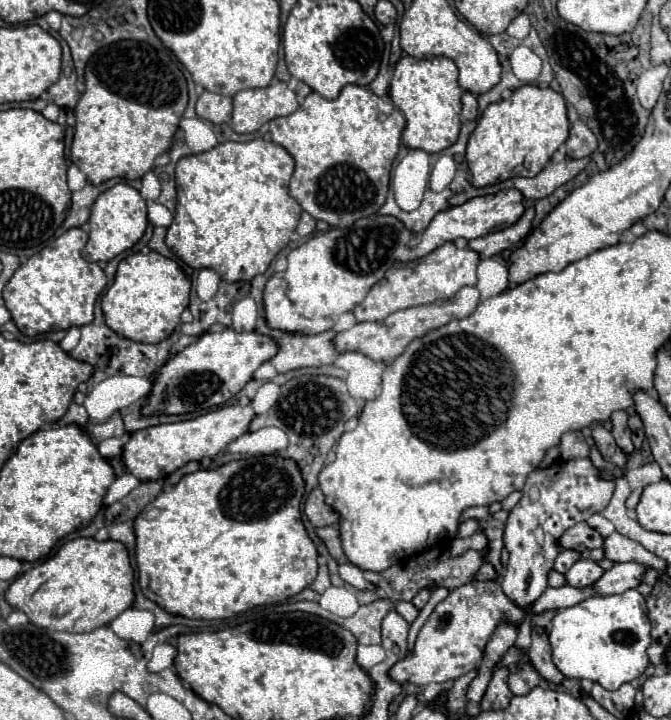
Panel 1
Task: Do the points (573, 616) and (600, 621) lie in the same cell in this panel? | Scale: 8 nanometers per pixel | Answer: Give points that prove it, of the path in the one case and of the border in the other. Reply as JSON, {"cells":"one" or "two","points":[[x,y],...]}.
{"cells":"one","points":[[586,617]]}

